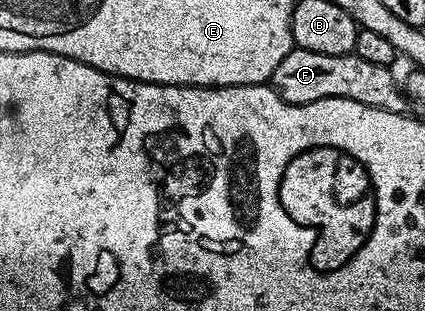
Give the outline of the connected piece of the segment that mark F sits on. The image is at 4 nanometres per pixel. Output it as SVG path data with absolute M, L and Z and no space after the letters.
M294 47L276 67L271 83L280 97L292 105L306 105L321 98L345 98L364 106L405 113L409 107L408 98L391 72L388 66L370 63L354 53L347 56L321 55Z

